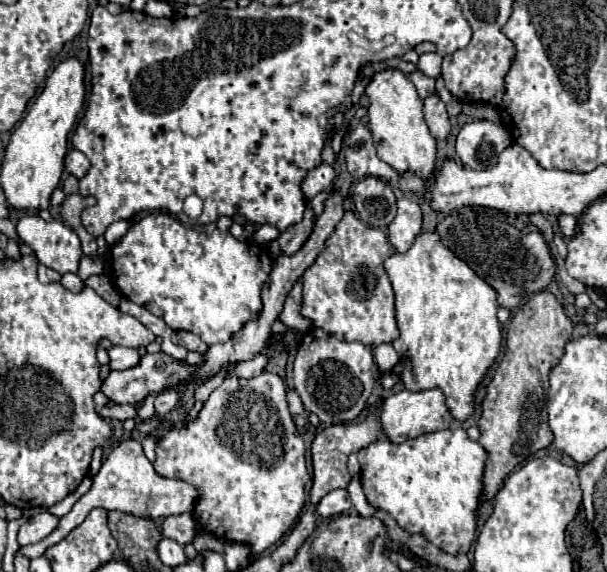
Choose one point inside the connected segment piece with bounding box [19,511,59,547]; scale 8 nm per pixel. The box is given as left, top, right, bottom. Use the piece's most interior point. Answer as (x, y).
(40, 526)

